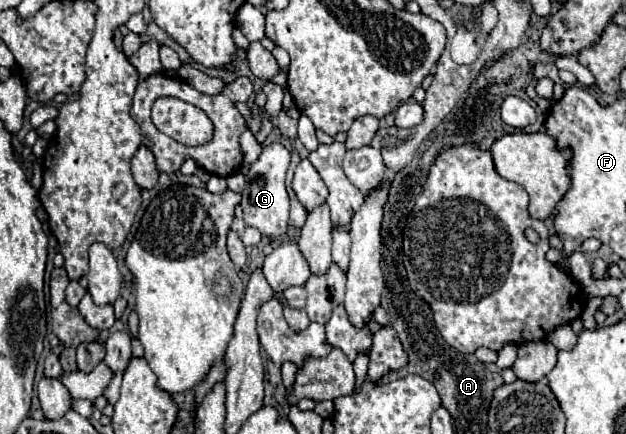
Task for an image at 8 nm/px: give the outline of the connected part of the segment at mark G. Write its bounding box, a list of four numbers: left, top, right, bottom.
[241,142,289,240]

